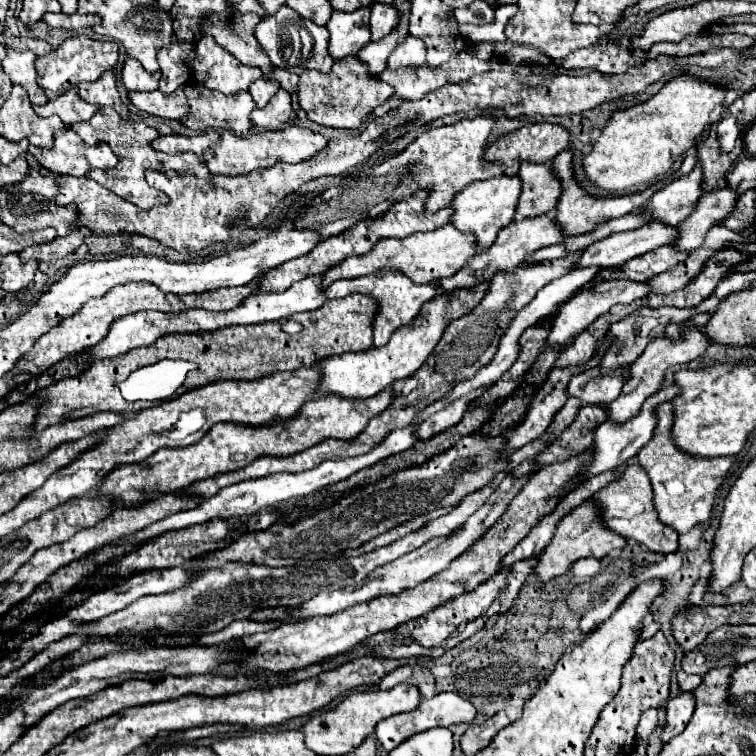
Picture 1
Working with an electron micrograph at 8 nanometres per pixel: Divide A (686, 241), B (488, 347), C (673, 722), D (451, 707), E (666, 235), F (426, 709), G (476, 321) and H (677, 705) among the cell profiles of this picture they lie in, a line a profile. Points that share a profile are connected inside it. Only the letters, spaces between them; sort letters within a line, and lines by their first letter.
A
B G
C H
D F
E

